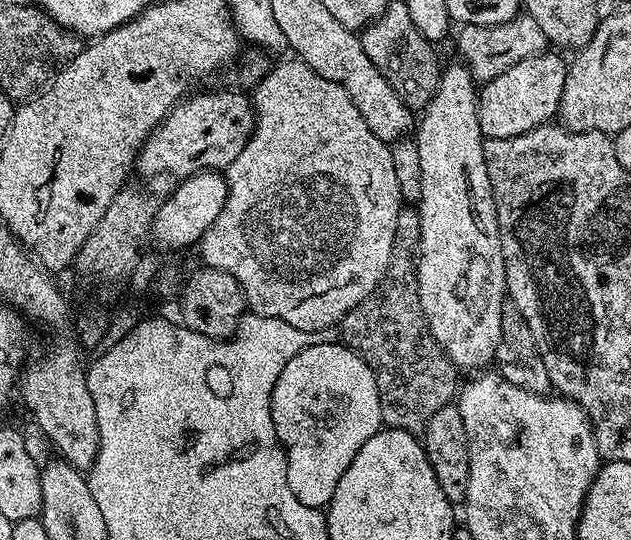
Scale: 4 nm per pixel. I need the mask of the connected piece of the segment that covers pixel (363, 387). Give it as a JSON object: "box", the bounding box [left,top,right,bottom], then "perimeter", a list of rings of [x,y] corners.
{"box":[272,341,382,510],"perimeter":[[[320,341],[304,346],[278,375],[272,392],[272,422],[284,450],[286,479],[298,503],[323,510],[332,501],[338,479],[362,451],[362,443],[382,428],[382,407],[374,371],[343,343]]]}

